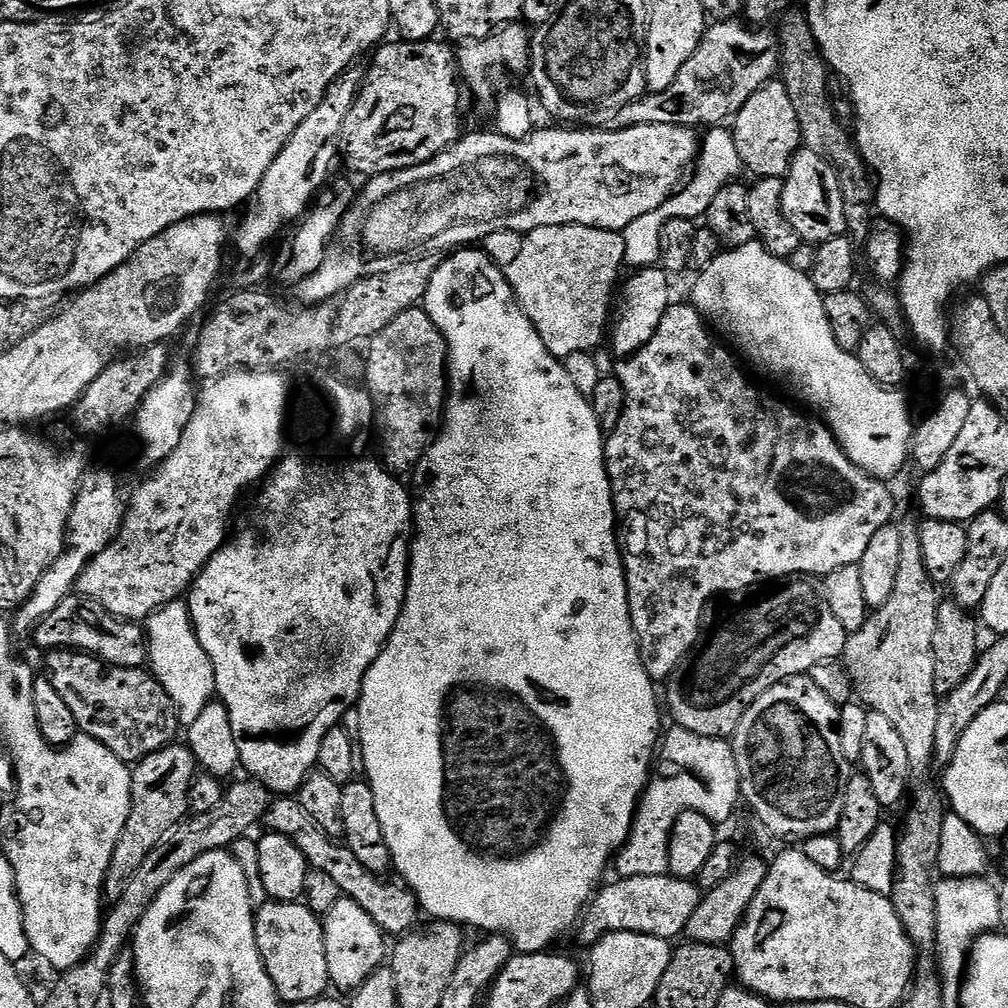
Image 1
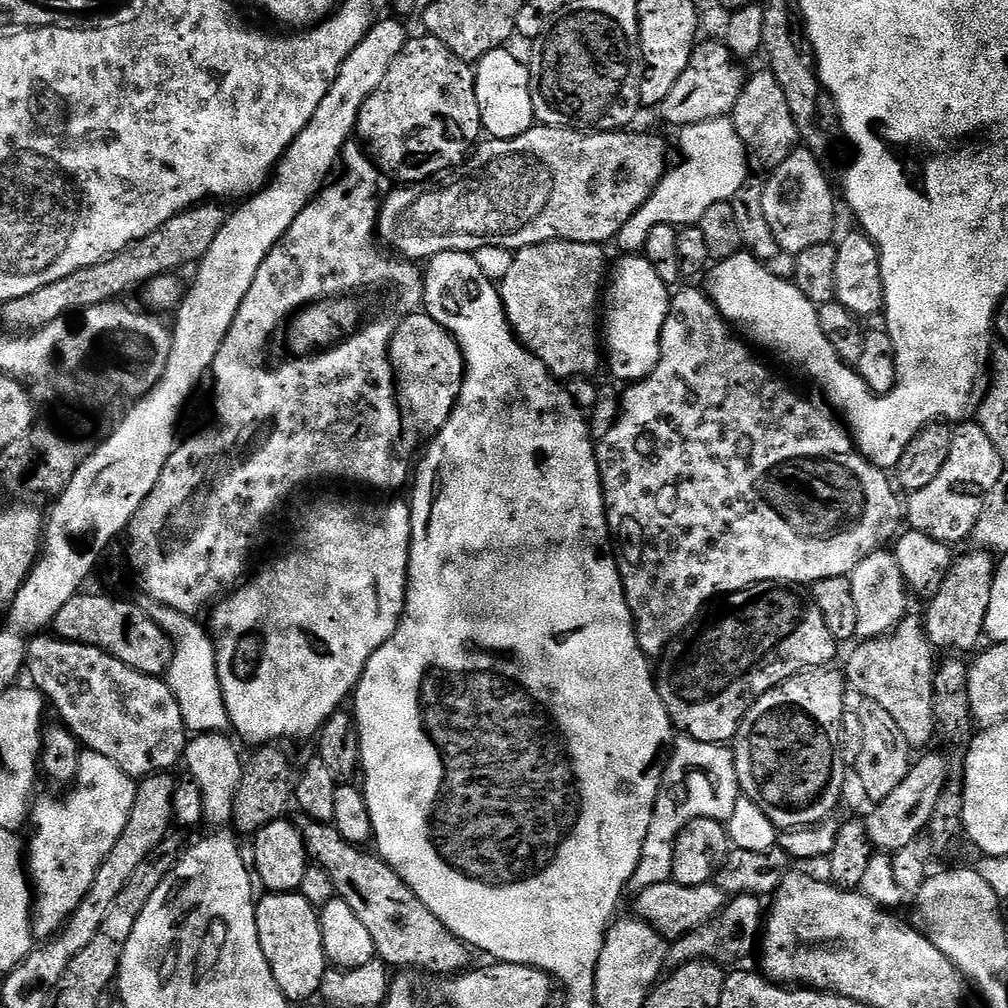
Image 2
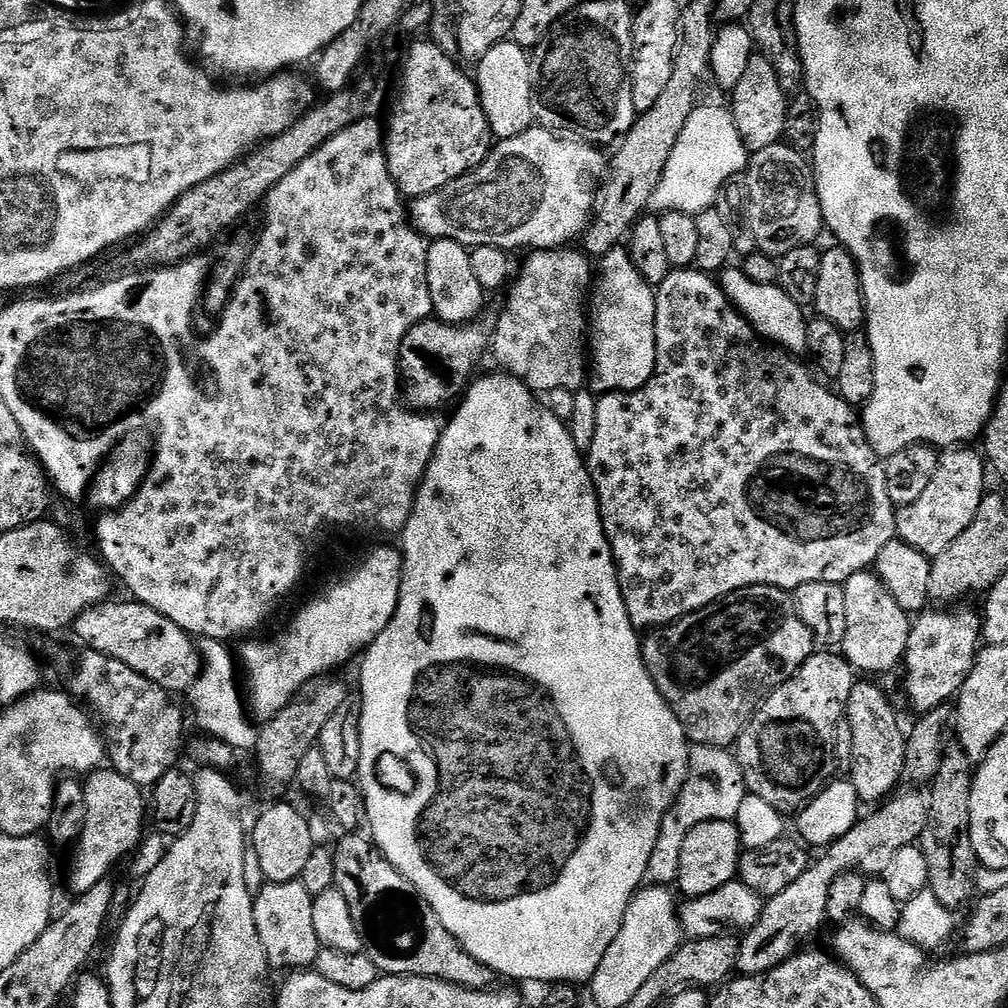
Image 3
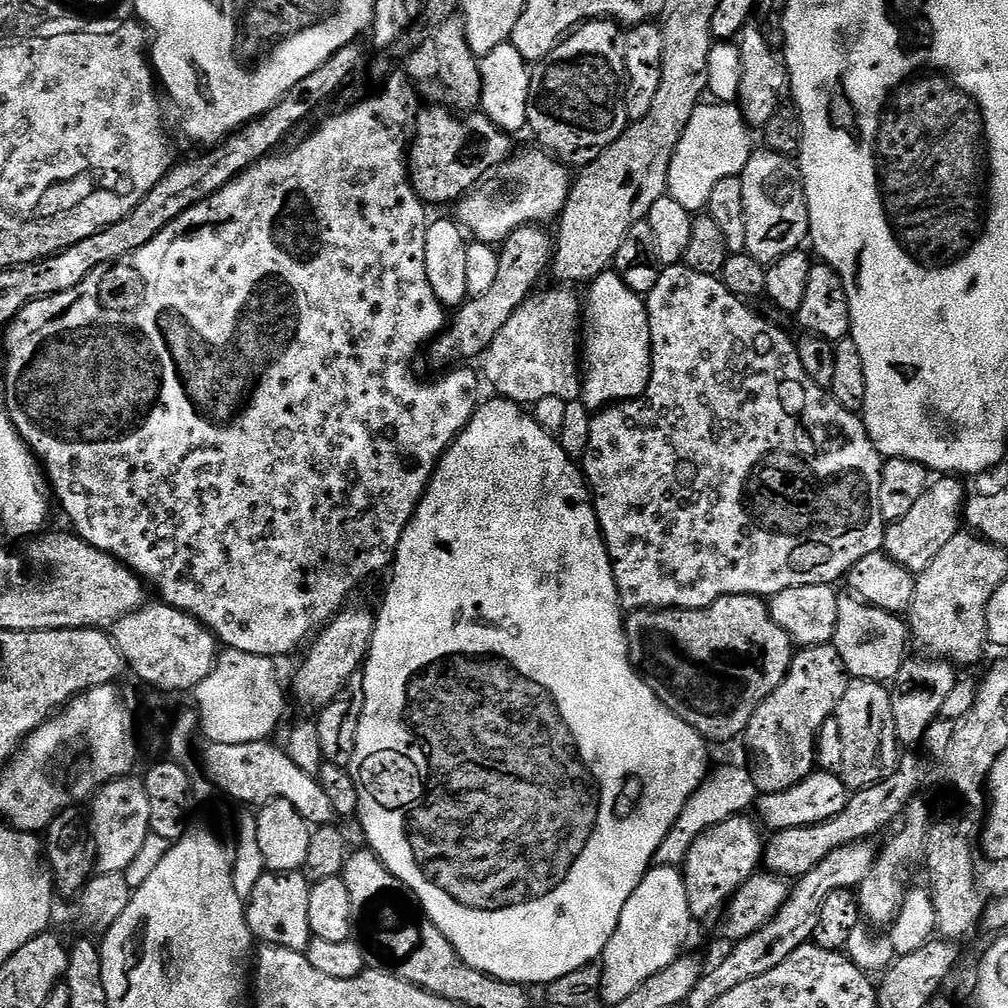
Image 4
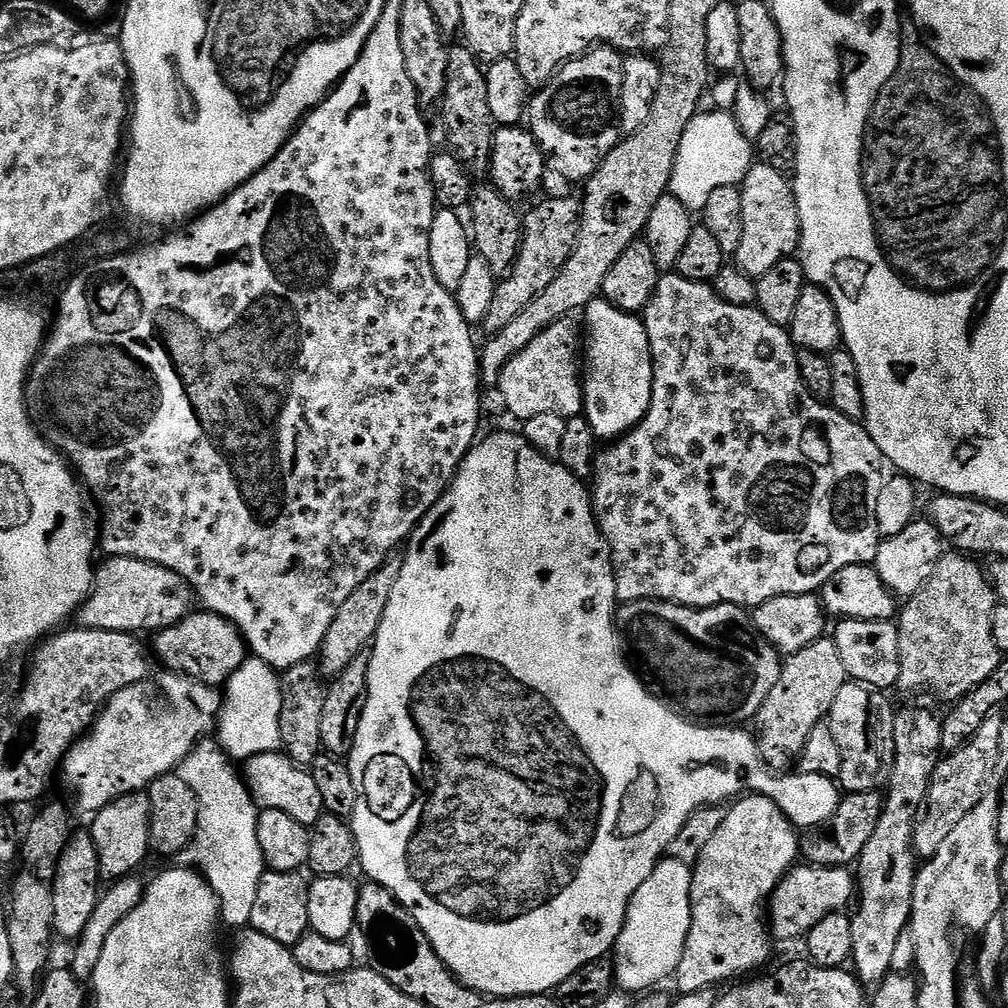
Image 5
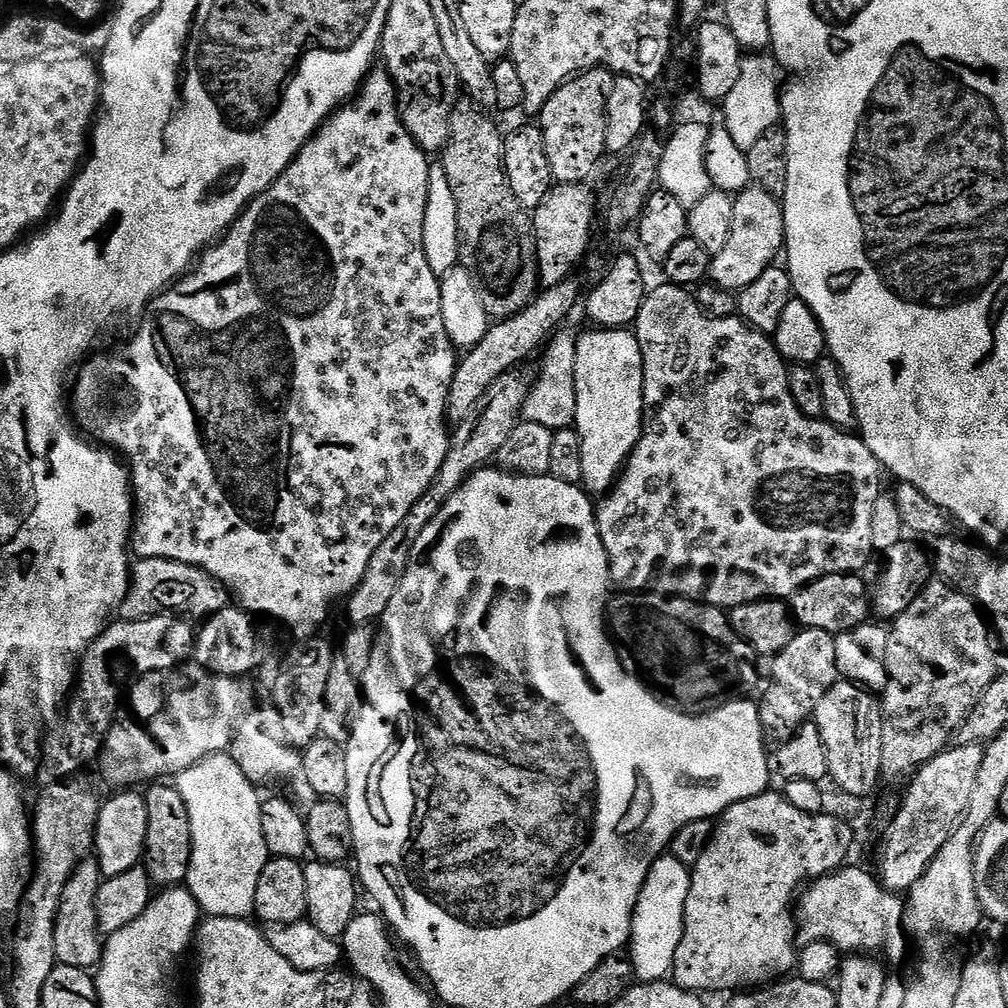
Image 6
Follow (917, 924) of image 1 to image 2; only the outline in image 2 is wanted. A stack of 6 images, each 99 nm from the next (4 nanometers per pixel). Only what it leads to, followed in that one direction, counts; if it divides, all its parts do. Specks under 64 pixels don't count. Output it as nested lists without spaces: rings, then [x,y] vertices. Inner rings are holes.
[[[905,615],[900,625],[886,633],[885,636],[876,636],[872,640],[860,640],[855,645],[856,649],[848,656],[848,672],[846,680],[856,692],[861,692],[861,697],[870,702],[878,702],[894,722],[898,722],[898,730],[902,730],[902,738],[906,738],[909,749],[927,749],[928,743],[936,736],[936,722],[932,719],[932,679],[936,677],[937,665],[932,664],[934,649],[928,641],[928,635],[924,633],[922,620],[919,615]]]

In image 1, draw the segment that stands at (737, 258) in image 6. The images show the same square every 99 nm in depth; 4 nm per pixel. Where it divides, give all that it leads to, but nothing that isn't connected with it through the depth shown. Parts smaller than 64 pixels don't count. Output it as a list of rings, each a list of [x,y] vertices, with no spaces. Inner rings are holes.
[[[801,147],[792,160],[787,176],[783,177],[783,182],[782,214],[786,214],[786,222],[794,226],[801,241],[818,245],[848,232],[840,176],[835,167],[814,154],[814,150]]]

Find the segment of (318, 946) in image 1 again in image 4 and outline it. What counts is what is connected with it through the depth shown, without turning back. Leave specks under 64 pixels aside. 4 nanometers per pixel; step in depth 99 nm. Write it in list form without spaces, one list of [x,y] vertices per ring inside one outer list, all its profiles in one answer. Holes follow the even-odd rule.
[[[265,871],[246,899],[248,925],[253,937],[261,945],[272,945],[286,950],[304,952],[314,938],[310,930],[310,890],[312,884],[303,871]]]

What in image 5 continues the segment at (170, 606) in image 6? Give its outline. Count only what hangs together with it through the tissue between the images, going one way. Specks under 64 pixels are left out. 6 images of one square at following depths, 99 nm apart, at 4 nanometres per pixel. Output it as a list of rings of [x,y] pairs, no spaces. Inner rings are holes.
[[[108,556],[105,559],[105,564],[95,569],[92,578],[92,594],[80,605],[78,609],[78,624],[79,627],[89,628],[90,630],[114,630],[115,632],[130,632],[133,634],[144,634],[144,631],[148,631],[149,634],[155,634],[162,628],[169,628],[171,624],[177,624],[180,620],[183,620],[189,612],[194,608],[194,592],[193,589],[188,587],[188,584],[178,574],[174,574],[174,570],[170,570],[166,566],[158,566],[154,562],[142,562],[138,558],[126,558],[125,556]]]

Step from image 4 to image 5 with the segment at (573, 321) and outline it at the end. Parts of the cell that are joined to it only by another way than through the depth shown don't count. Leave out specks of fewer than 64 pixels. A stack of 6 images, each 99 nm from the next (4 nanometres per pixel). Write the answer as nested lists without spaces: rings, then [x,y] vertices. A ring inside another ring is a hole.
[[[571,319],[555,320],[546,326],[522,351],[514,354],[504,363],[500,375],[498,391],[512,416],[517,416],[520,422],[538,414],[558,414],[562,417],[579,416],[584,411],[584,385],[582,383],[582,364],[578,359],[578,328],[572,325]]]

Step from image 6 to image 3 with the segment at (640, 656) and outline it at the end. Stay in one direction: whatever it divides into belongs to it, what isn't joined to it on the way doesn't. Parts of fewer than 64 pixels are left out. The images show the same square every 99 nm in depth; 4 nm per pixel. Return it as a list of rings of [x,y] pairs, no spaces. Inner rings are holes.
[[[759,584],[732,592],[667,627],[651,629],[643,637],[642,651],[650,678],[678,718],[689,741],[701,748],[731,749],[768,695],[795,676],[798,669],[814,655],[812,644],[812,631],[806,622],[802,622],[793,593]]]

